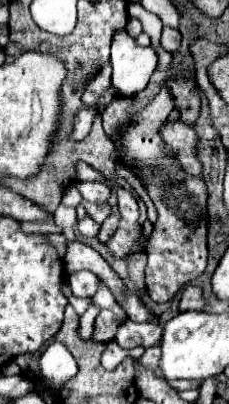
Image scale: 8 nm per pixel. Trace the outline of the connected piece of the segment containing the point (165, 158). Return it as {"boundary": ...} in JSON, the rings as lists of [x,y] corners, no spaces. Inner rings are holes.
{"boundary":[[[162,83],[160,95],[140,113],[134,115],[134,125],[122,133],[122,153],[118,159],[138,167],[148,195],[152,197],[157,210],[157,221],[153,225],[152,237],[148,243],[148,265],[146,285],[154,301],[168,301],[180,287],[196,279],[206,269],[206,187],[200,177],[188,177],[180,165],[172,159],[172,151],[160,139],[158,129],[174,109],[172,93]]]}

